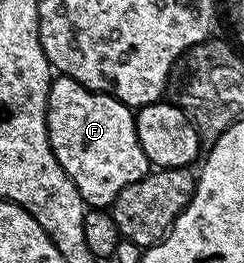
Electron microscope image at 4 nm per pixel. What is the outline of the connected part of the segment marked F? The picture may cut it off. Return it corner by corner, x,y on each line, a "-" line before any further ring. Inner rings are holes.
55,76
50,82
50,94
46,100
46,130
52,151
64,167
68,179
76,183
76,191
80,191
82,200
90,207
109,207
113,205
116,195
124,191
132,183
144,179
151,172
152,166
140,147
140,139
136,135
135,114
131,106
110,97
106,93
94,93
71,77

